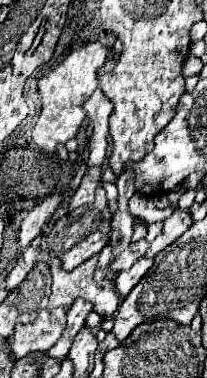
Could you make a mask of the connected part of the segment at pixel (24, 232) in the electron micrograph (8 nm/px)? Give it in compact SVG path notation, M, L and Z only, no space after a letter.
M61 193L49 195L47 199L43 199L39 205L35 205L27 213L27 217L23 219L23 225L19 229L19 247L21 249L25 249L27 245L31 245L31 241L35 241L41 235L43 225L51 219L51 215L55 213L55 209L61 205L61 199L63 199Z

